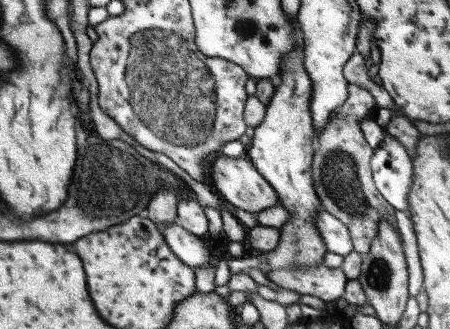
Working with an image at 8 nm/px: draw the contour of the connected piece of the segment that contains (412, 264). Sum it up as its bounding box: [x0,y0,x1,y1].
[395,211,423,295]

